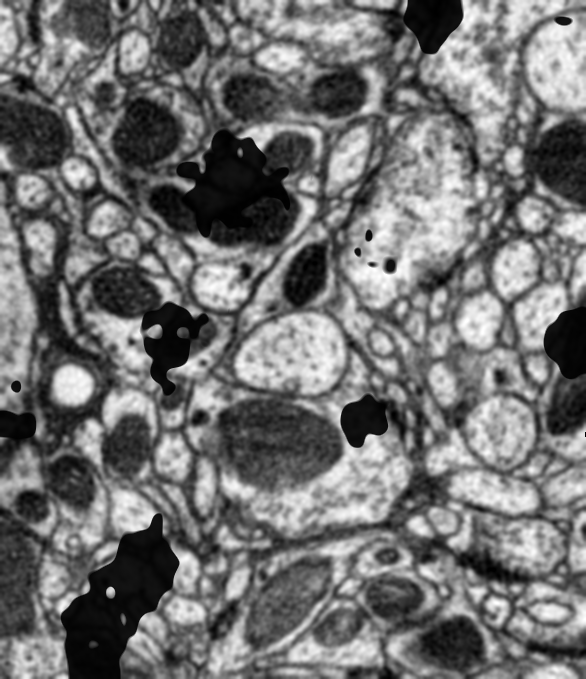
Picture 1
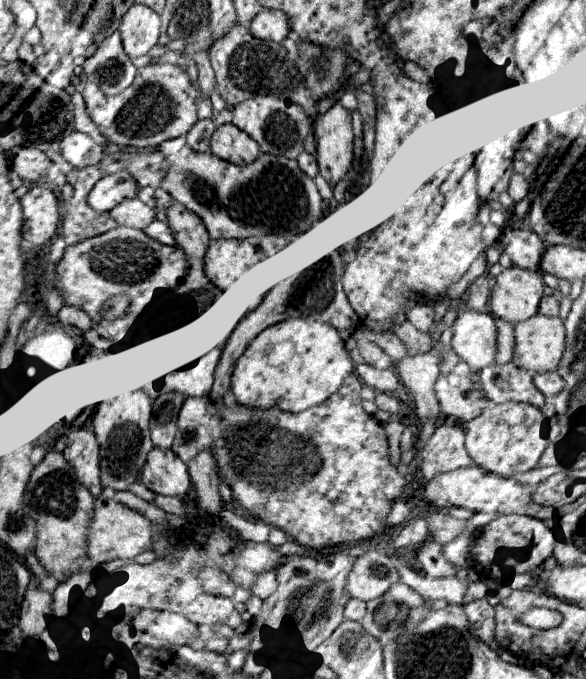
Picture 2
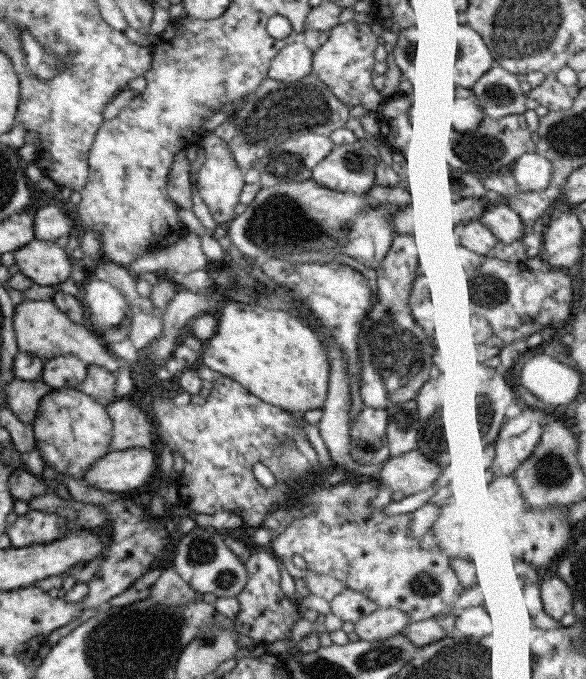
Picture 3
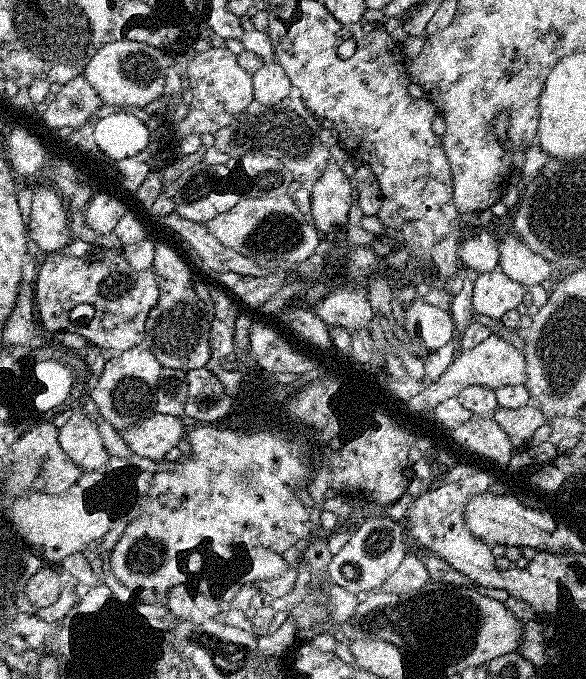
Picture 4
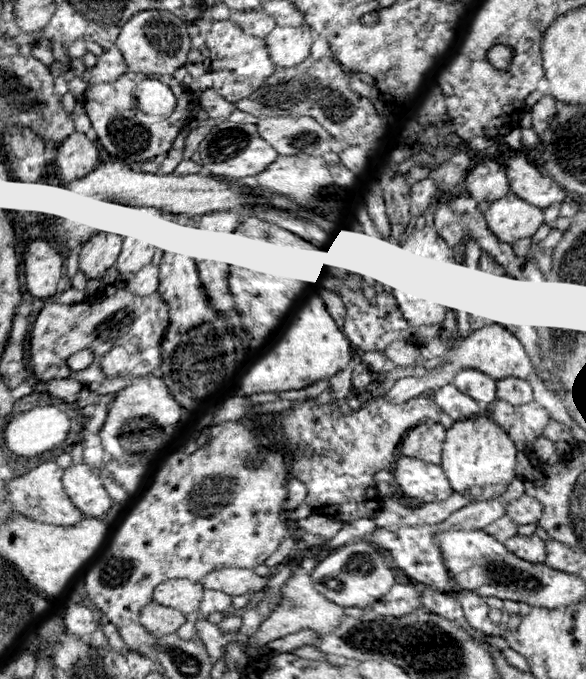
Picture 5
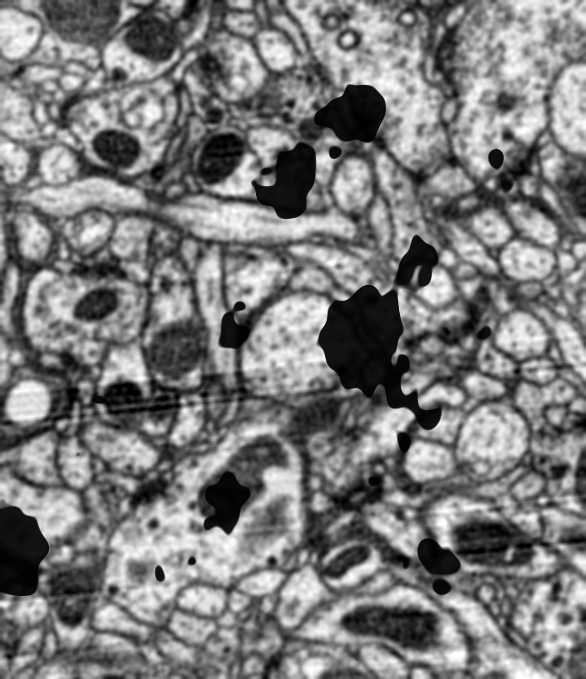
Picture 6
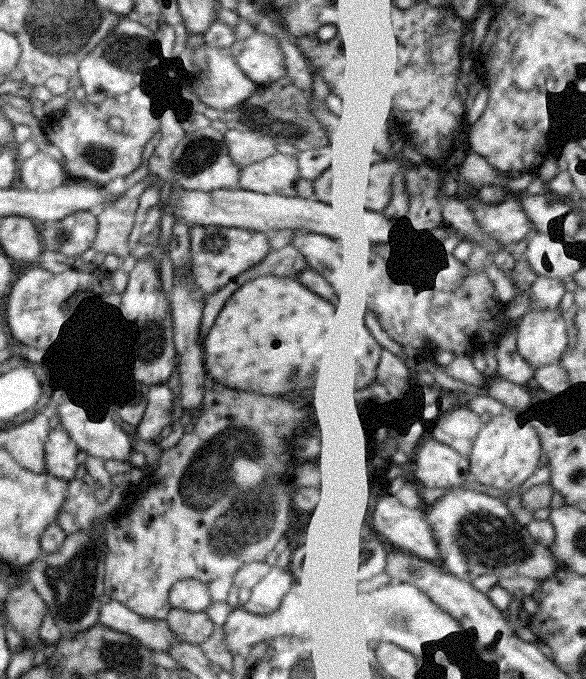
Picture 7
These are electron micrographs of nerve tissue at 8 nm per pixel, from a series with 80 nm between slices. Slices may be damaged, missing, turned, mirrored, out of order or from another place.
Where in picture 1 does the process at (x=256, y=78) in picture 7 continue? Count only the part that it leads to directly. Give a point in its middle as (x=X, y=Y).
(x=280, y=57)

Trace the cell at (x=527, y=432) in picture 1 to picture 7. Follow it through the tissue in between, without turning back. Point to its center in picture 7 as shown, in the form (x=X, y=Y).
(x=507, y=451)

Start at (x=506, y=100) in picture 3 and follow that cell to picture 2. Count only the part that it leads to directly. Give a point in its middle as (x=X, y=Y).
(x=109, y=67)

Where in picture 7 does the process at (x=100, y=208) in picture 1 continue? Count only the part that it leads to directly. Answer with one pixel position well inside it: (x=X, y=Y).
(x=76, y=235)

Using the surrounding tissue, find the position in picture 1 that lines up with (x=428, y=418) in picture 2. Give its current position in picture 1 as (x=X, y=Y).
(x=430, y=409)

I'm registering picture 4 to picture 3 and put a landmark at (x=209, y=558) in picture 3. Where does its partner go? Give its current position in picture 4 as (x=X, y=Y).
(x=374, y=551)

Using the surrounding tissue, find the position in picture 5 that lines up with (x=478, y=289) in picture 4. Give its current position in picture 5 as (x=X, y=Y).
(x=490, y=217)

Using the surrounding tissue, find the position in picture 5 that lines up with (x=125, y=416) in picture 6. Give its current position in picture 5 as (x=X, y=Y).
(x=144, y=444)

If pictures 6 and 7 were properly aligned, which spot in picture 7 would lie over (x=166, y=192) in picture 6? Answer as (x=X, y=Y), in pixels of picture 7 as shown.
(x=145, y=190)

